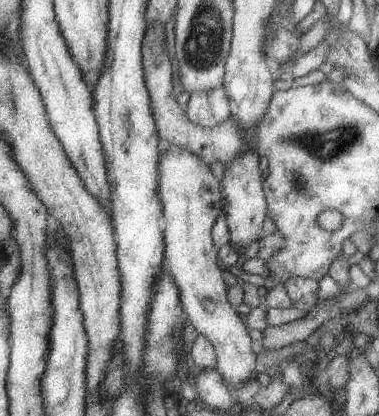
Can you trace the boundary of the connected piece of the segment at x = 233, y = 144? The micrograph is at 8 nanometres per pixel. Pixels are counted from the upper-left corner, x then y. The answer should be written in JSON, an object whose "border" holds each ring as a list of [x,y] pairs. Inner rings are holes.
{"border":[[[159,24],[148,26],[141,41],[143,78],[150,98],[155,128],[161,142],[167,145],[174,144],[189,150],[201,160],[206,155],[206,163],[210,163],[210,161],[230,161],[234,156],[238,156],[243,150],[247,149],[243,129],[237,126],[230,114],[220,123],[209,128],[198,127],[190,123],[183,107],[176,104],[174,91],[172,91],[172,67],[170,66],[168,54],[164,50],[163,28]]]}

